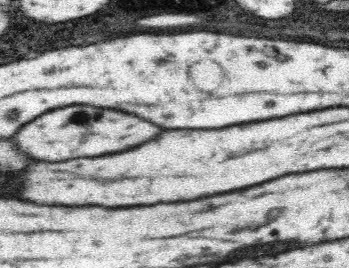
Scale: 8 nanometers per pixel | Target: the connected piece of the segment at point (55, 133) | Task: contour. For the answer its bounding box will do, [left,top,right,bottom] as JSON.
[16,106,166,162]

